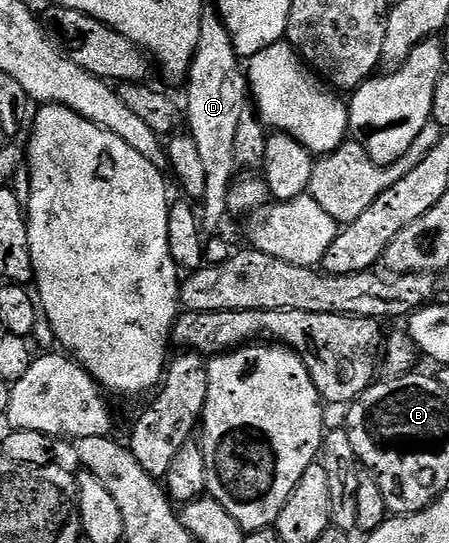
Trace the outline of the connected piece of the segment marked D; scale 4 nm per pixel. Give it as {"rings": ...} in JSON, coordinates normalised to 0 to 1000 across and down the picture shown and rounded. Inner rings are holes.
{"rings":[[[490,39],[465,44],[445,63],[443,90],[421,140],[432,145],[414,175],[421,186],[419,238],[430,245],[428,260],[441,267],[461,322],[463,352],[454,370],[459,381],[445,396],[448,424],[470,440],[503,427],[517,409],[506,385],[506,359],[530,315],[530,238],[550,217],[552,190],[557,197],[550,129],[503,44]]]}

